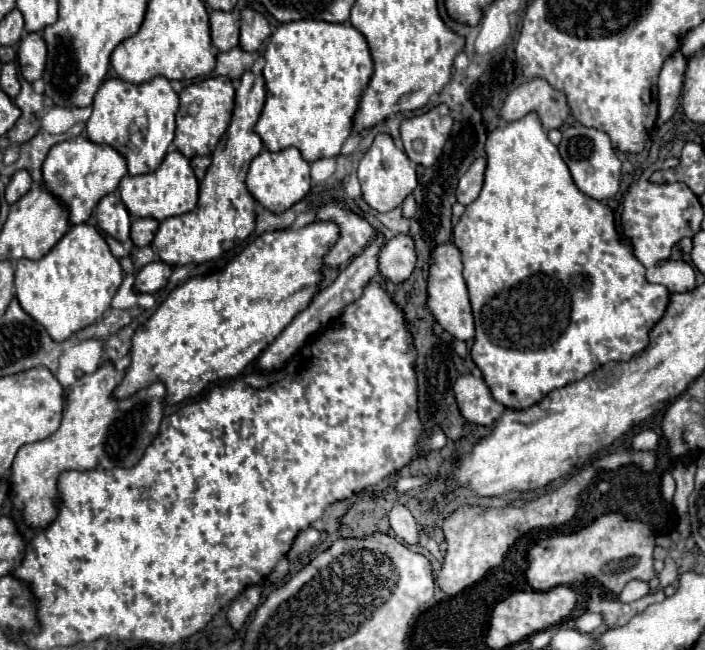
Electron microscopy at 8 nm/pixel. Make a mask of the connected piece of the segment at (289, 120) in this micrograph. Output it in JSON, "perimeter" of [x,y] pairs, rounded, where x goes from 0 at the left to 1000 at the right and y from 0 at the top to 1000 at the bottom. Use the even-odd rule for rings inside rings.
{"perimeter":[[[423,31],[397,37],[394,46],[383,55],[383,65],[374,74],[374,123],[377,123],[377,160],[369,175],[369,185],[360,194],[360,203],[372,212],[374,225],[383,234],[397,234],[403,228],[423,228],[434,249],[454,243],[471,243],[482,237],[485,222],[499,203],[499,185],[508,169],[511,148],[525,126],[530,98],[522,80],[516,55],[491,37],[468,37],[457,31]]]}

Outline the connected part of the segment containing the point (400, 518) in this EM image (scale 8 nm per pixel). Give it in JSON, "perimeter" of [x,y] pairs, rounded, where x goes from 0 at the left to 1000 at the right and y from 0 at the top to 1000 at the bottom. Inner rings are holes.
{"perimeter":[[[559,778],[553,788],[553,809],[562,818],[562,825],[567,831],[573,831],[573,837],[587,840],[596,834],[596,822],[593,822],[593,806],[584,797],[582,785],[573,778]]]}

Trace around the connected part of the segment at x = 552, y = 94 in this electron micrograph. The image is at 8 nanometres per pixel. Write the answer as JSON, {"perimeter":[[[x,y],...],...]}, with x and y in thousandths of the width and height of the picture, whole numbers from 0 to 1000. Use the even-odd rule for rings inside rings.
{"perimeter":[[[757,120],[738,129],[729,142],[721,145],[709,178],[721,188],[743,182],[749,172],[763,172],[772,197],[794,197],[809,178],[803,145],[783,135],[772,120]]]}

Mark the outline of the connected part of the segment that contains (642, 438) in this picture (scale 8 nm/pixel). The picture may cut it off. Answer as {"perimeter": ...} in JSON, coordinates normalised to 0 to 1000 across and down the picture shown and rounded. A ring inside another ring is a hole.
{"perimeter":[[[913,662],[913,665],[908,665],[908,668],[902,668],[899,671],[899,677],[896,677],[896,689],[899,692],[925,692],[928,686],[933,686],[933,677],[936,671],[928,665],[928,662]],[[930,680],[930,683],[928,683]]]}

